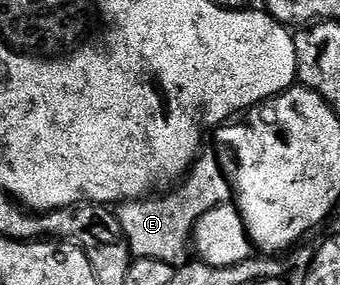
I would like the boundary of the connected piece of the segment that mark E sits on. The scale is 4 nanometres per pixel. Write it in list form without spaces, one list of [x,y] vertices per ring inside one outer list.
[[[201,154],[191,164],[190,170],[183,179],[184,184],[174,188],[169,195],[160,196],[160,193],[156,193],[151,197],[121,203],[115,208],[116,219],[121,227],[119,230],[133,256],[141,259],[172,261],[175,255],[183,253],[187,243],[189,246],[190,236],[195,232],[197,221],[207,211],[219,207],[229,198],[228,176],[225,175],[223,167],[220,166],[220,160],[215,154]]]

